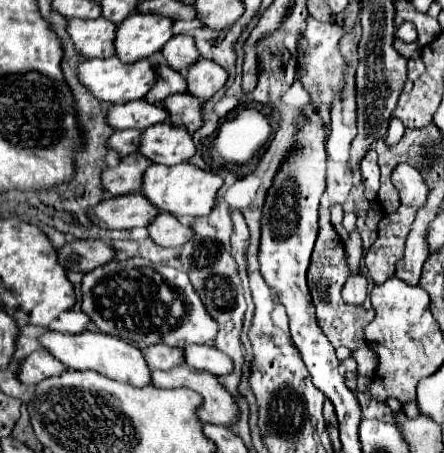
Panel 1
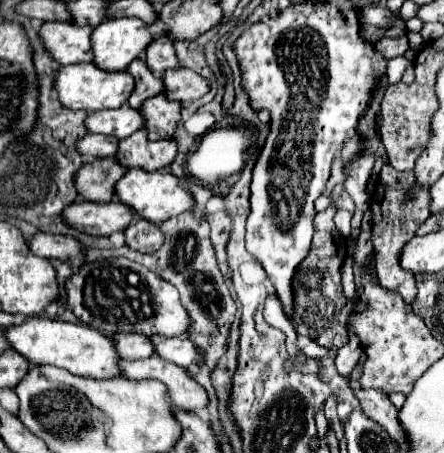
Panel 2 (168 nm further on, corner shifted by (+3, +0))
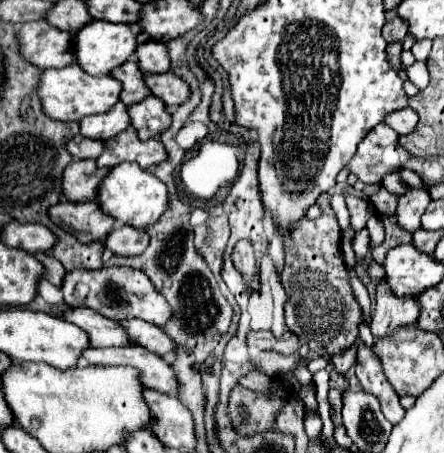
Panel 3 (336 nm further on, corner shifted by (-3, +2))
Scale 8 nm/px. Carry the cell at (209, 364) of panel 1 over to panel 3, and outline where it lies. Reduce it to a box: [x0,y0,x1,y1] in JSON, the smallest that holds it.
[121,320,175,356]

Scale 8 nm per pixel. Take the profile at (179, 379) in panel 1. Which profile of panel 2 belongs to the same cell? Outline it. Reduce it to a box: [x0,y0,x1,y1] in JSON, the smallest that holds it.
[119,356,207,410]

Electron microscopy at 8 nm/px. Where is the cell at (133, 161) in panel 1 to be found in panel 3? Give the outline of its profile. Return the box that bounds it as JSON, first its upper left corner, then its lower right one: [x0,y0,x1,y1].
[63,160,107,202]

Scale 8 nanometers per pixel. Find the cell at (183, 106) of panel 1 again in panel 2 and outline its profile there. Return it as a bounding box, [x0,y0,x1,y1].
[139,94,181,140]

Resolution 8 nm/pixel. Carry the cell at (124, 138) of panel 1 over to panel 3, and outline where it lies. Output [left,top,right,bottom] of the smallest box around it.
[67,134,103,160]

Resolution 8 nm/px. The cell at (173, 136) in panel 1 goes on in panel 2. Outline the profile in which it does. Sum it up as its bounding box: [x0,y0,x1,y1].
[115,130,177,172]

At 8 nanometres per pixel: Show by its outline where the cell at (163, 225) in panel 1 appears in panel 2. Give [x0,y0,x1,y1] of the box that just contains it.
[123,220,163,254]

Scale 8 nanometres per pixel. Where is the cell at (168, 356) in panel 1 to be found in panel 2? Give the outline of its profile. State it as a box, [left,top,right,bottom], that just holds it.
[113,332,153,360]

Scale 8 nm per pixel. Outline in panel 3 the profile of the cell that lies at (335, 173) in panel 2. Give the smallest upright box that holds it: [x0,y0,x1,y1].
[281,194,361,356]

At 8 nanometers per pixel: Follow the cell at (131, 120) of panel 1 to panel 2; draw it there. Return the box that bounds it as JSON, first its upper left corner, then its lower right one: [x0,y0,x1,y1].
[85,104,143,138]

